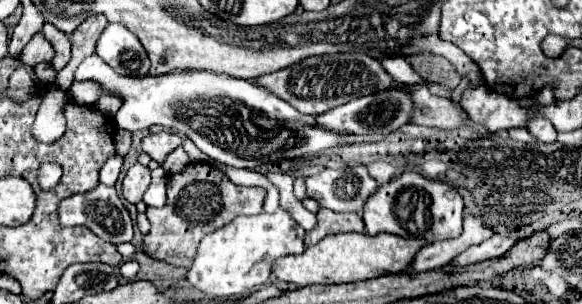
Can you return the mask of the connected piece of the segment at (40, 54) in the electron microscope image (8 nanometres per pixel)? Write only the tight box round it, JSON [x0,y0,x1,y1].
[20,34,54,66]

